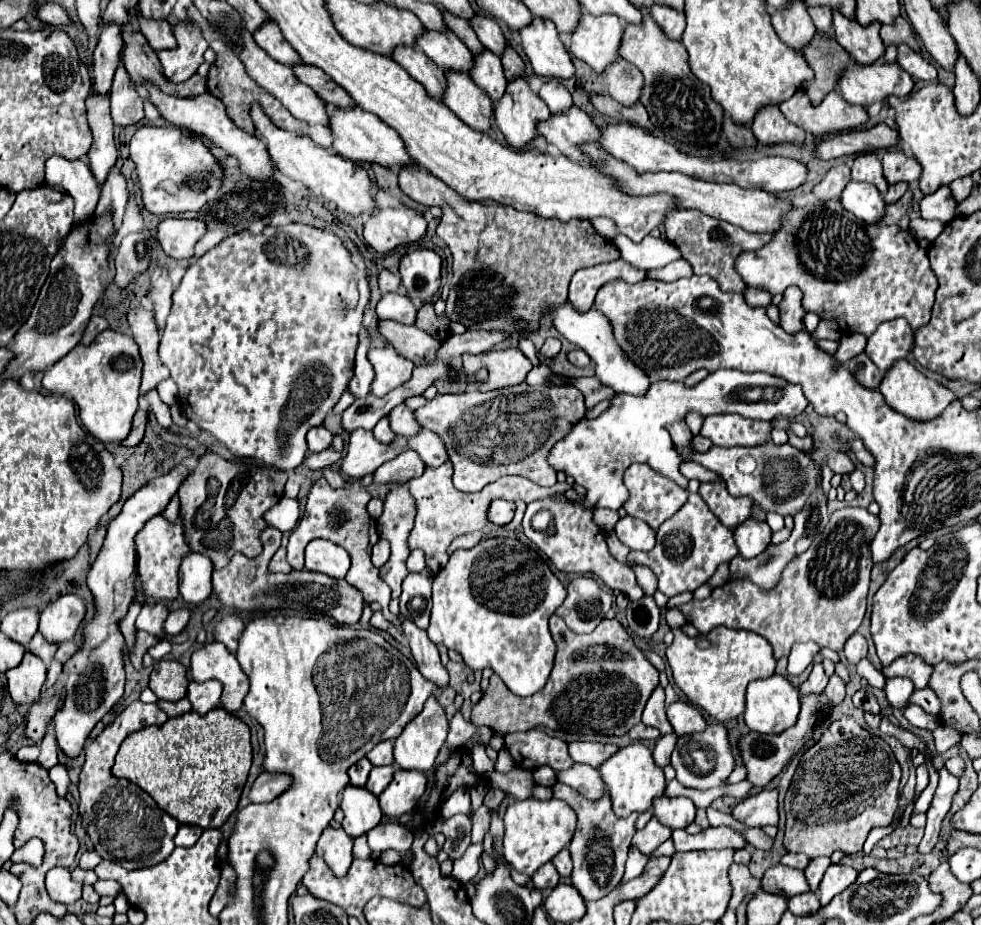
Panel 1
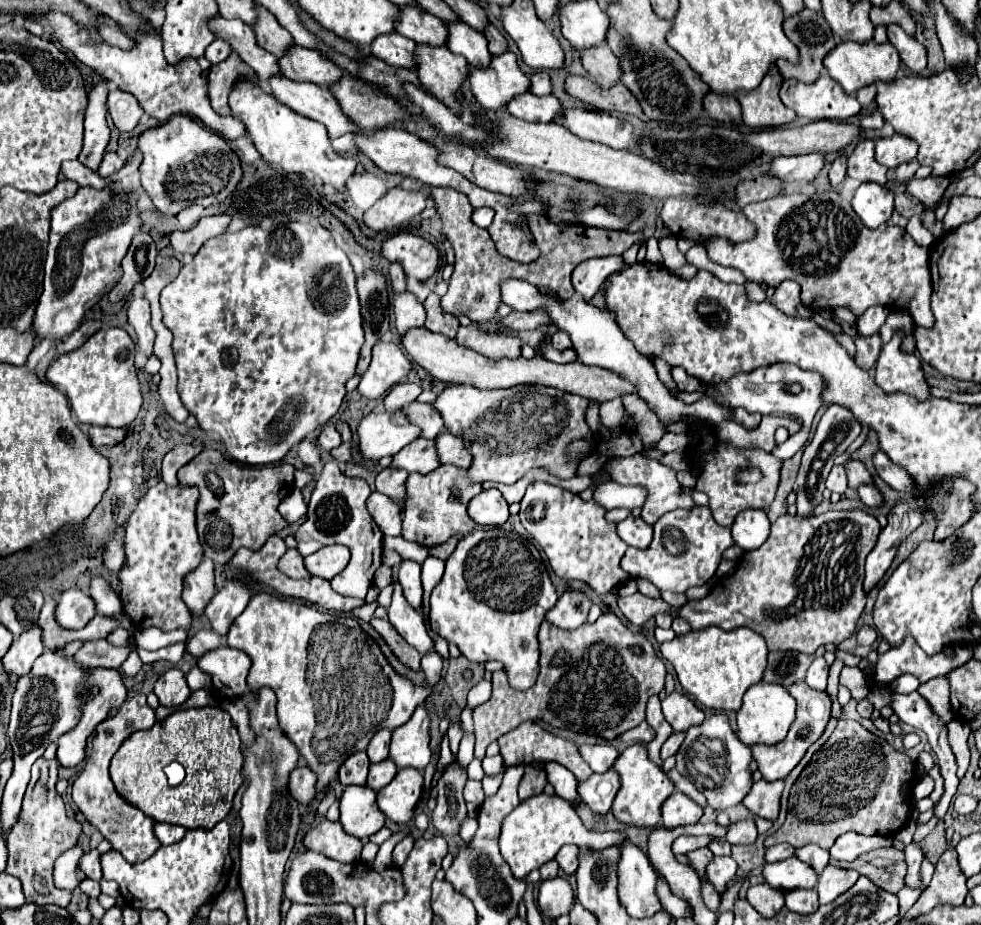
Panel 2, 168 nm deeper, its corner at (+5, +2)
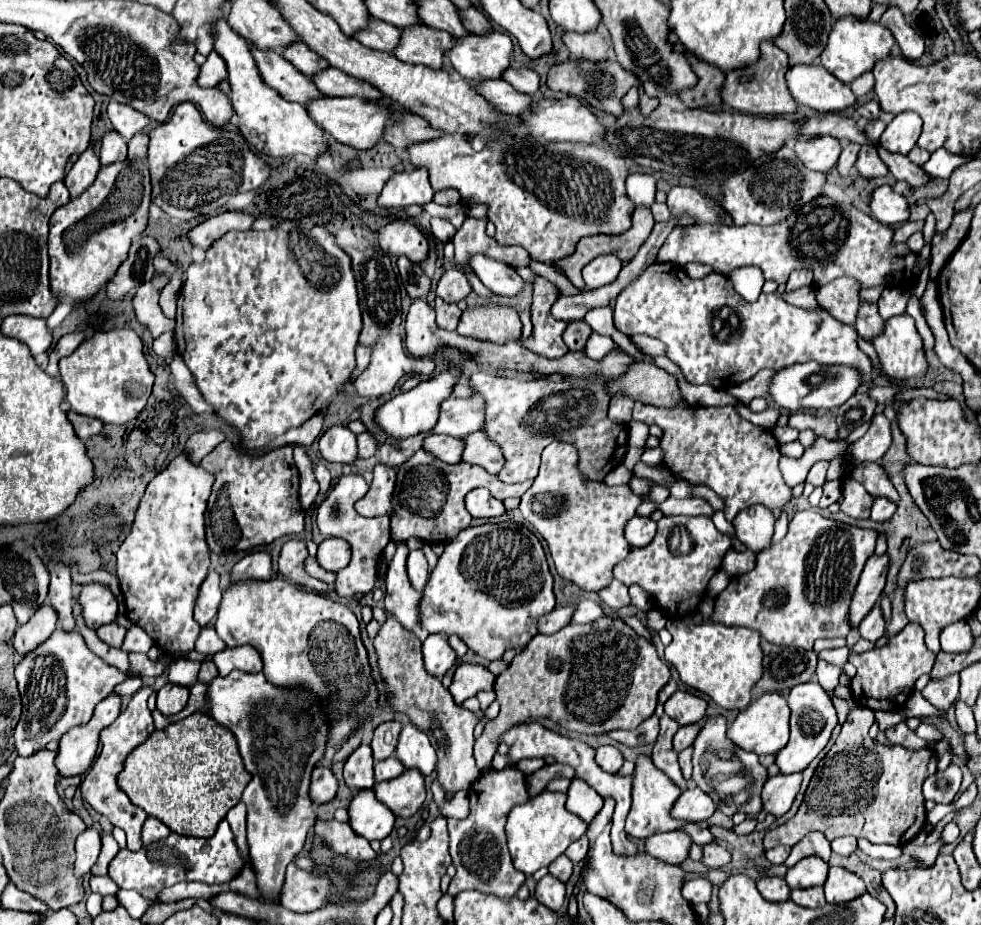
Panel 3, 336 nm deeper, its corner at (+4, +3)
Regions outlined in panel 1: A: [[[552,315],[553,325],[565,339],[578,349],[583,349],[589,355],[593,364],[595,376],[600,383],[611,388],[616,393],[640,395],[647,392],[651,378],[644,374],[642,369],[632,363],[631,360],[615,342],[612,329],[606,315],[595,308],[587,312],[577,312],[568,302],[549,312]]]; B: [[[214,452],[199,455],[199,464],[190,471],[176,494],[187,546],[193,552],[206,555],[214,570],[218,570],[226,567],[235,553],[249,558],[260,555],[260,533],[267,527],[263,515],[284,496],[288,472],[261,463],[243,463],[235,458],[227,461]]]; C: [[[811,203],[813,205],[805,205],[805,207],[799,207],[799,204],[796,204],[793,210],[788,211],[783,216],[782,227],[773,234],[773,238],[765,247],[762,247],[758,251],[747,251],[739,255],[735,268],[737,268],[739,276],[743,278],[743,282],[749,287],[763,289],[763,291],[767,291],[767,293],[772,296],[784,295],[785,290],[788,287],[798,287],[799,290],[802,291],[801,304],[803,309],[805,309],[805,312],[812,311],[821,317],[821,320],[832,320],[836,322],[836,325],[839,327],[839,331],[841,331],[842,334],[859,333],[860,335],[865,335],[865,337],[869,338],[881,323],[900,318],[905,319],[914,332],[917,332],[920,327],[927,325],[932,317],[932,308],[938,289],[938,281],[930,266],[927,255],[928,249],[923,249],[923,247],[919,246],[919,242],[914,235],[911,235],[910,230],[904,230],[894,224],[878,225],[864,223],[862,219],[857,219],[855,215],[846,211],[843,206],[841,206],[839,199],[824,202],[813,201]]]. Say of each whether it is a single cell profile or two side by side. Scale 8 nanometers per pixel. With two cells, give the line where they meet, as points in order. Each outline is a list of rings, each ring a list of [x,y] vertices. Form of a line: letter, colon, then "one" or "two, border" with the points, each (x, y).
A: one
B: one
C: one

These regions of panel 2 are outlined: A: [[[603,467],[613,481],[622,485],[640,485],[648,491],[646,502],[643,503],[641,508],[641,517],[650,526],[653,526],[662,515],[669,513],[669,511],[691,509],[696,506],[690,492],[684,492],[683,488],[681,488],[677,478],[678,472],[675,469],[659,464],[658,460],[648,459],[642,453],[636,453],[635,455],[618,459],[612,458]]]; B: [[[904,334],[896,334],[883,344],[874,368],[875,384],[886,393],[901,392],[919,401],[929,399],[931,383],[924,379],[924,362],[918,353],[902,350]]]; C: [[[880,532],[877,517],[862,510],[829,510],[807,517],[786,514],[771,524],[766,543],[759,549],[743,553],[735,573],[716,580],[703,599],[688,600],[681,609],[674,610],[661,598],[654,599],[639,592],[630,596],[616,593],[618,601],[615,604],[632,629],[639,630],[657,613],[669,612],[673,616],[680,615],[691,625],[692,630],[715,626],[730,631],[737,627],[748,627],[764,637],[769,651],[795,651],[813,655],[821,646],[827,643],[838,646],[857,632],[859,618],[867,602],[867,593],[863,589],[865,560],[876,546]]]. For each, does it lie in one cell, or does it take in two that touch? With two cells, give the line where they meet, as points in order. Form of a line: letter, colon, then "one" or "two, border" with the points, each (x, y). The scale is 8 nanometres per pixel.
A: one
B: one
C: one

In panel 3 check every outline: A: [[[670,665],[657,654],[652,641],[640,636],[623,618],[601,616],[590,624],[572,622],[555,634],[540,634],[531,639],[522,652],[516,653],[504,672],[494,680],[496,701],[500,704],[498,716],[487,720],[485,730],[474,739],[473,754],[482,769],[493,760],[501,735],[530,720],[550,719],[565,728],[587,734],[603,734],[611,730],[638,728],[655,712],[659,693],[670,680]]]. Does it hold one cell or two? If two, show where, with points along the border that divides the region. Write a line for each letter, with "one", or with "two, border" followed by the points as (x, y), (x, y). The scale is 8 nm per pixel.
A: one

